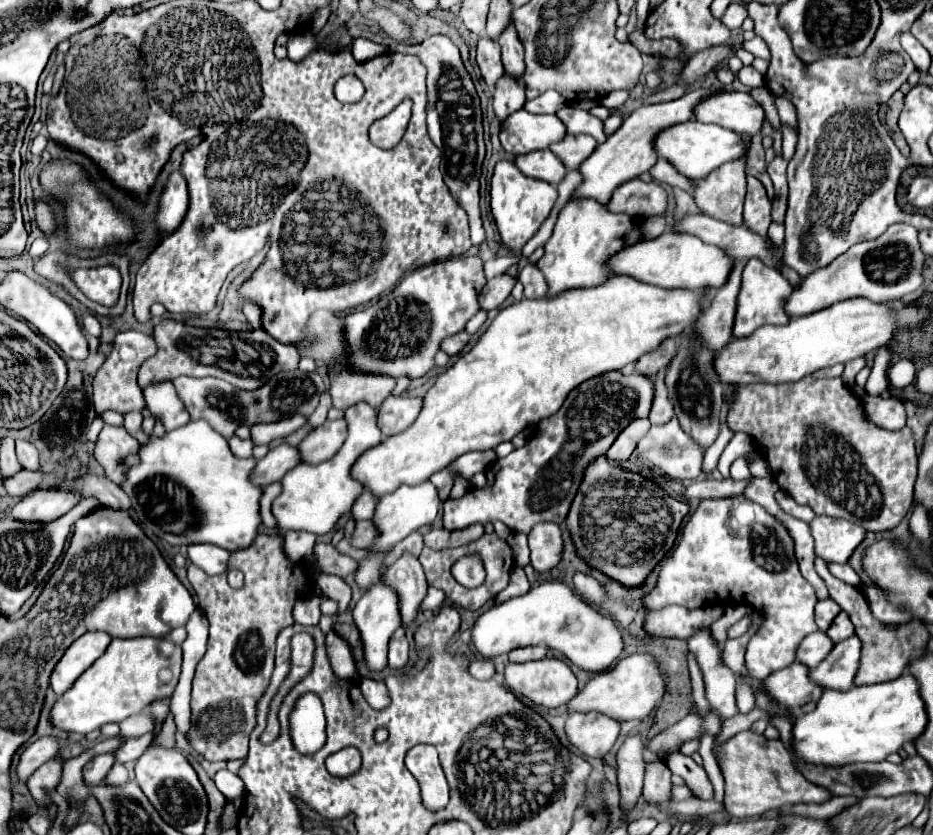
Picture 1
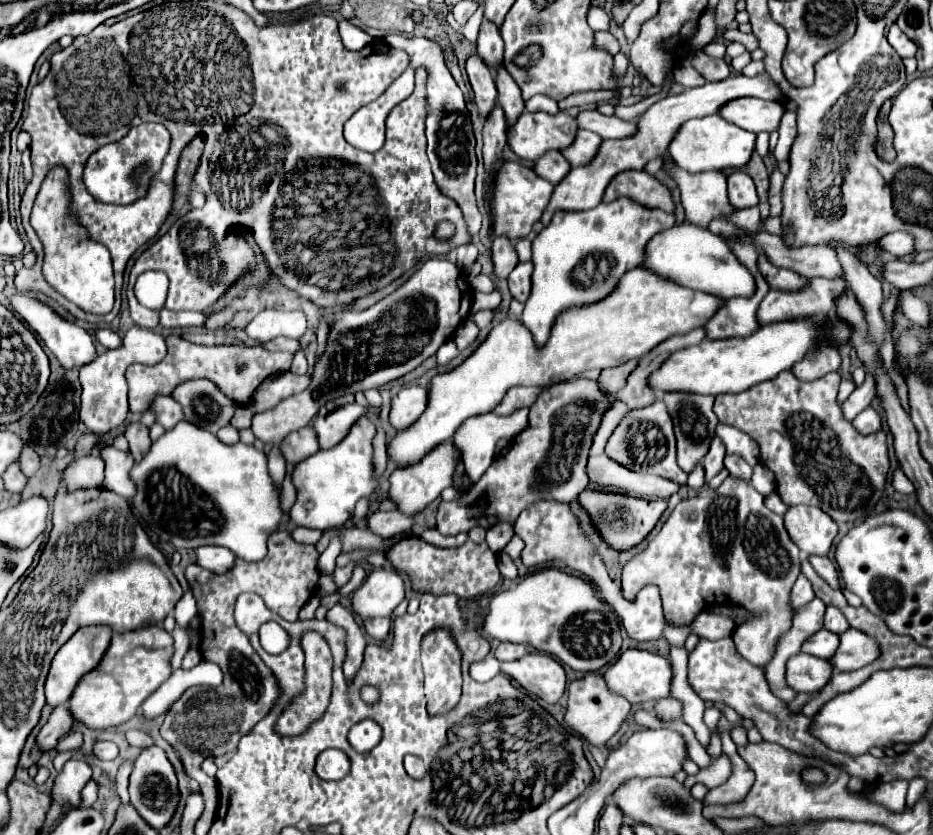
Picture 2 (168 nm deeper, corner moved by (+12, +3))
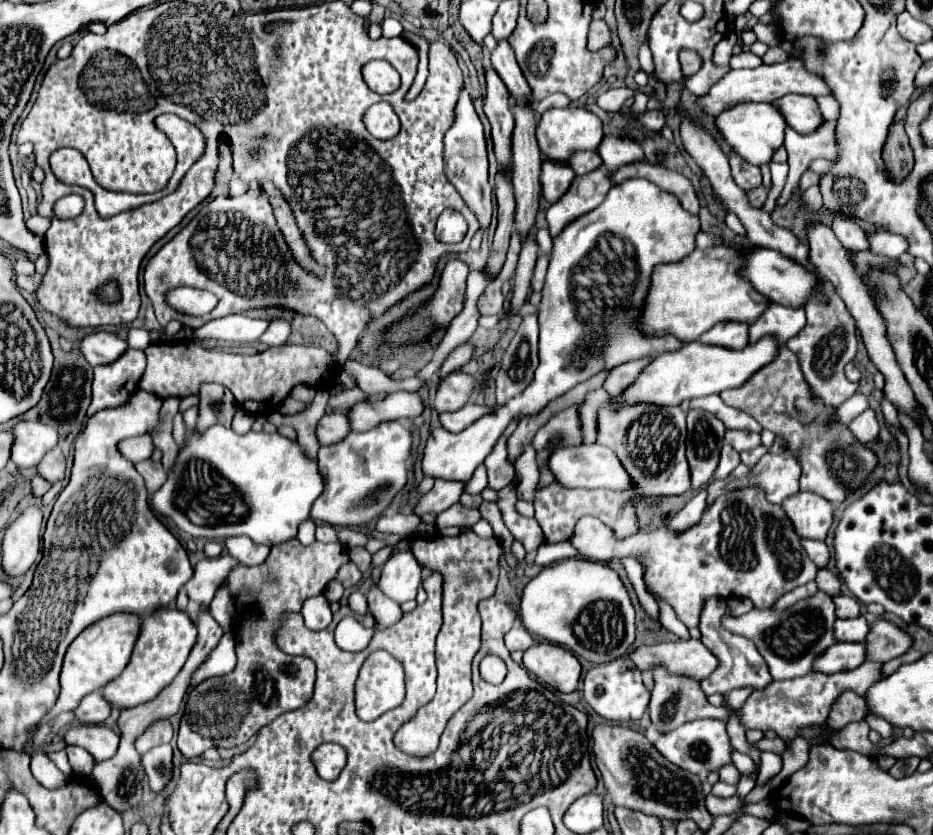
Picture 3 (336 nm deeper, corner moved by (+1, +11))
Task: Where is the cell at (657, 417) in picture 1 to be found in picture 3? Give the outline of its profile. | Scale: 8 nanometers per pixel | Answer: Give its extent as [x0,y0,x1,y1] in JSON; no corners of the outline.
[603,360,651,394]

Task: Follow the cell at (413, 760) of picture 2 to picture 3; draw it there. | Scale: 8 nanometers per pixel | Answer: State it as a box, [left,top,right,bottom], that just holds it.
[393,530,503,756]

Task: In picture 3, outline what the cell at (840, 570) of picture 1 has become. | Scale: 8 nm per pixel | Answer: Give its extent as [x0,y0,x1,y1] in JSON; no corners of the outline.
[801,540,829,568]

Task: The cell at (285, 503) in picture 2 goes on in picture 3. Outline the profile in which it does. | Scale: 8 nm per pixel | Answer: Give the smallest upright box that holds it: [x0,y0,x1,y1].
[267,390,329,456]

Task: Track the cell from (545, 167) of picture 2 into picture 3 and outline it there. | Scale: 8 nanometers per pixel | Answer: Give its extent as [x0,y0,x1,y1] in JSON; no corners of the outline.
[569,152,603,176]

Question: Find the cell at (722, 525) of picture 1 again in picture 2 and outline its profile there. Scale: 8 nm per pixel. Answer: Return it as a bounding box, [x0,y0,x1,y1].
[622,476,800,668]

